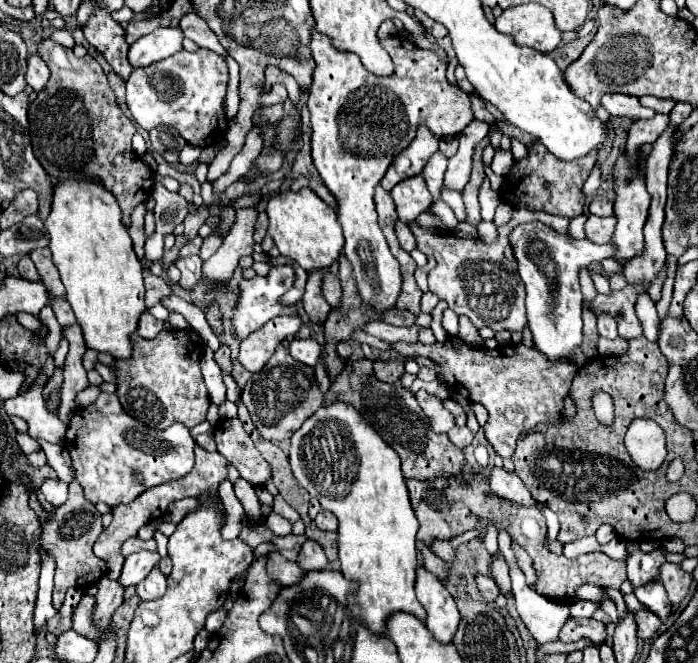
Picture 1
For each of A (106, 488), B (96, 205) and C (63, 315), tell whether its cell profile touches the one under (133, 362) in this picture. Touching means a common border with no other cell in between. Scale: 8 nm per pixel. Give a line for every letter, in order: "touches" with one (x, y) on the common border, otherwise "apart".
A: touches (143, 423)
B: touches (131, 348)
C: apart

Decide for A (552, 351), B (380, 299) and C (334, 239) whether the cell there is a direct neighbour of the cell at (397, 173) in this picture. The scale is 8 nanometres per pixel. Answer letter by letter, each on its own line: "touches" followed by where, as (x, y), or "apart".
A: apart
B: touches (408, 145)
C: apart

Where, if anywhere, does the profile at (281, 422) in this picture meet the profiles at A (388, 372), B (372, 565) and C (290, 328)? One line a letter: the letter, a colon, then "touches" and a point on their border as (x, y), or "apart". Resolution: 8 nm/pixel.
A: apart
B: touches (305, 420)
C: touches (268, 359)

